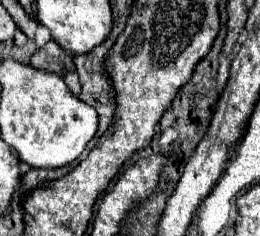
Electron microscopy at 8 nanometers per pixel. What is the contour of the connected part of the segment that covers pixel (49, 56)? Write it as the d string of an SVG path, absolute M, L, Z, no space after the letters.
M49 42L47 46L39 48L33 56L31 56L31 66L43 72L53 72L57 76L63 78L63 82L67 84L67 88L79 96L81 94L81 84L79 84L79 76L77 70L73 68L73 58L57 44L57 42Z

